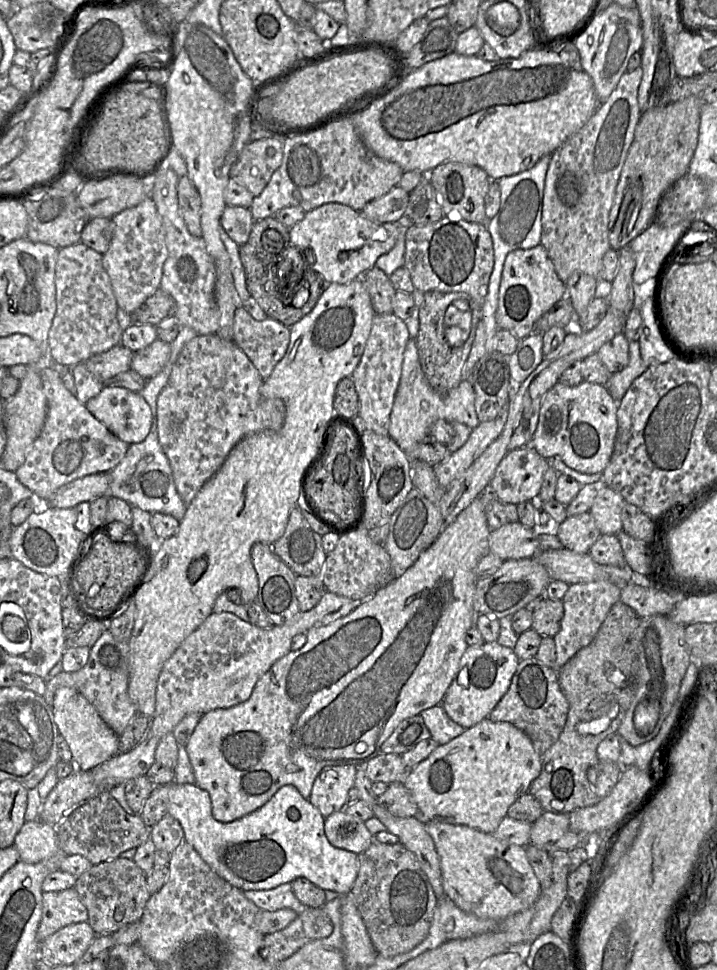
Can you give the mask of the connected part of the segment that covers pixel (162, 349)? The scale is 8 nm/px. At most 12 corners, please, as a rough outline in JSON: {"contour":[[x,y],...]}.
{"contour":[[157,338],[133,353],[130,369],[150,379],[169,360],[170,343]]}

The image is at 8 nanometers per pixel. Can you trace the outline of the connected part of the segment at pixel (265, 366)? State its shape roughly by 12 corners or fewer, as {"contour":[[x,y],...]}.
{"contour":[[243,306],[233,341],[265,380],[287,351],[290,329]]}

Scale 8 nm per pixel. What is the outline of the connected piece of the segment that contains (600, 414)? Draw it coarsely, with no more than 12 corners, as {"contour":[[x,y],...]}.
{"contour":[[558,381],[530,446],[602,473],[618,407],[605,385]]}

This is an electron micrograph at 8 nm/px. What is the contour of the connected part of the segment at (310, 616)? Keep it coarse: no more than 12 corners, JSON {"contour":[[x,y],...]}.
{"contour":[[325,591],[287,625],[213,612],[165,662],[143,739],[91,769],[145,775],[186,715],[246,701],[295,635],[362,602]]}

